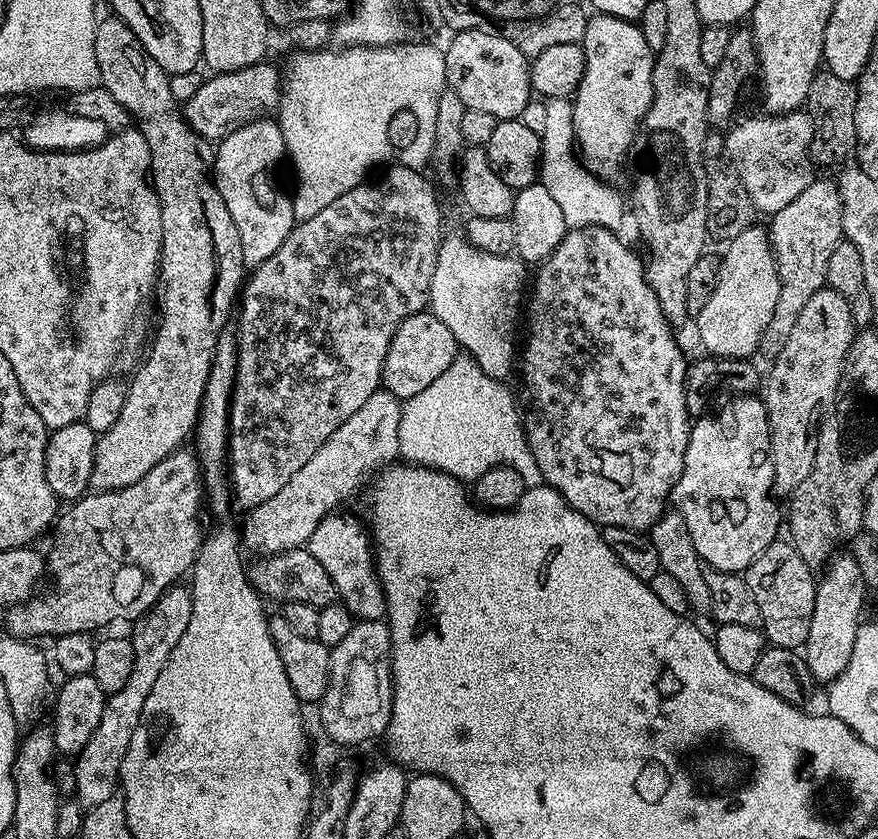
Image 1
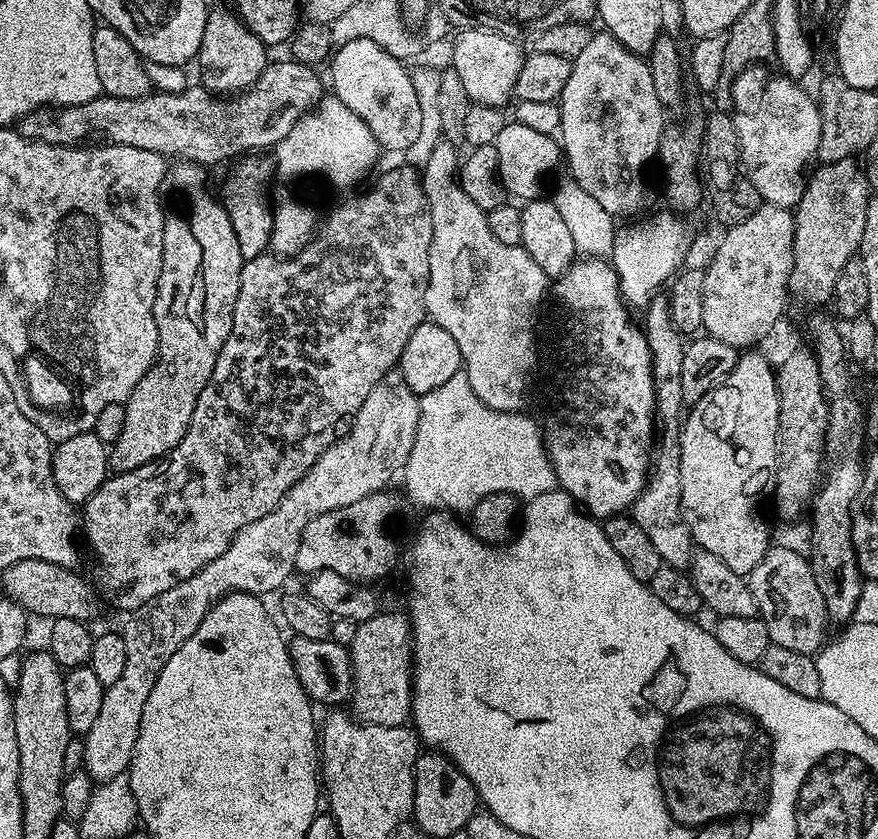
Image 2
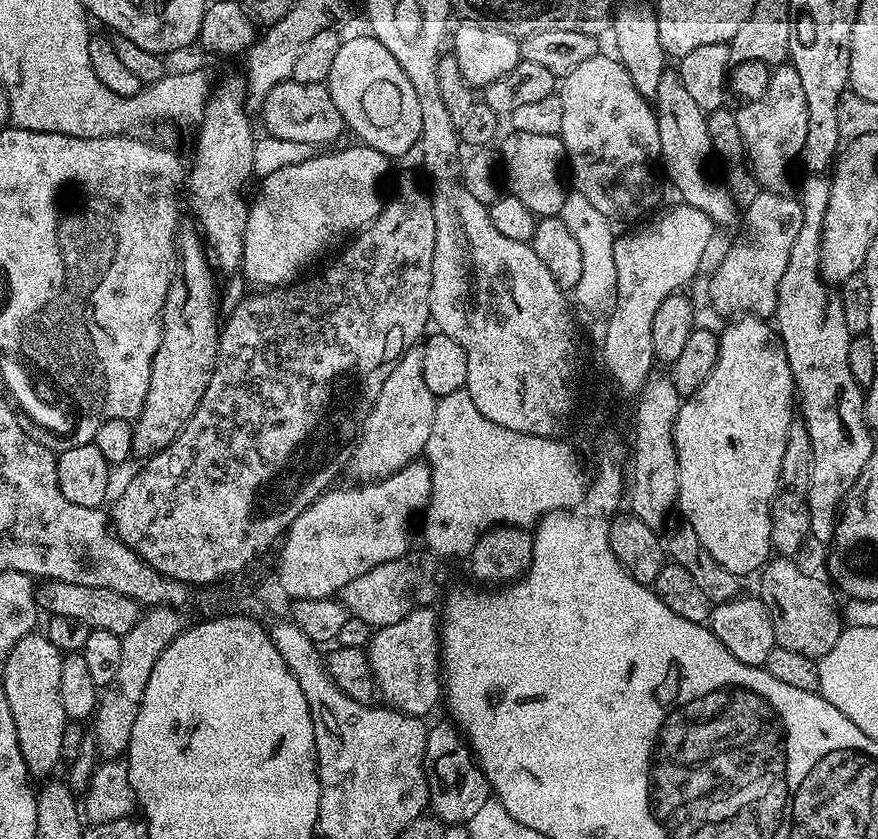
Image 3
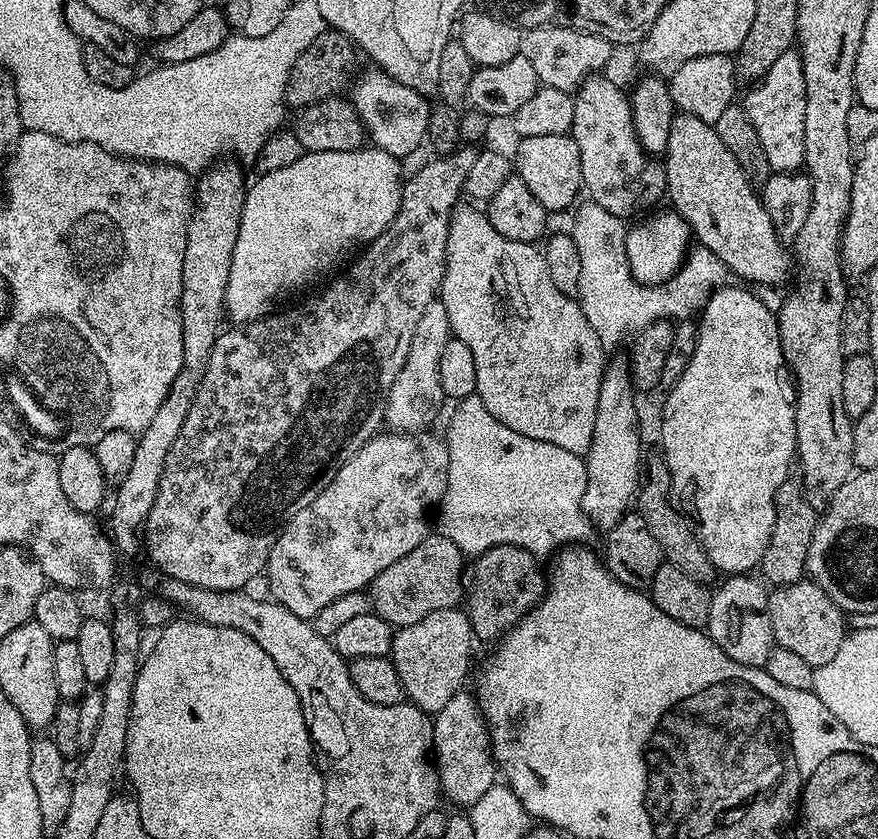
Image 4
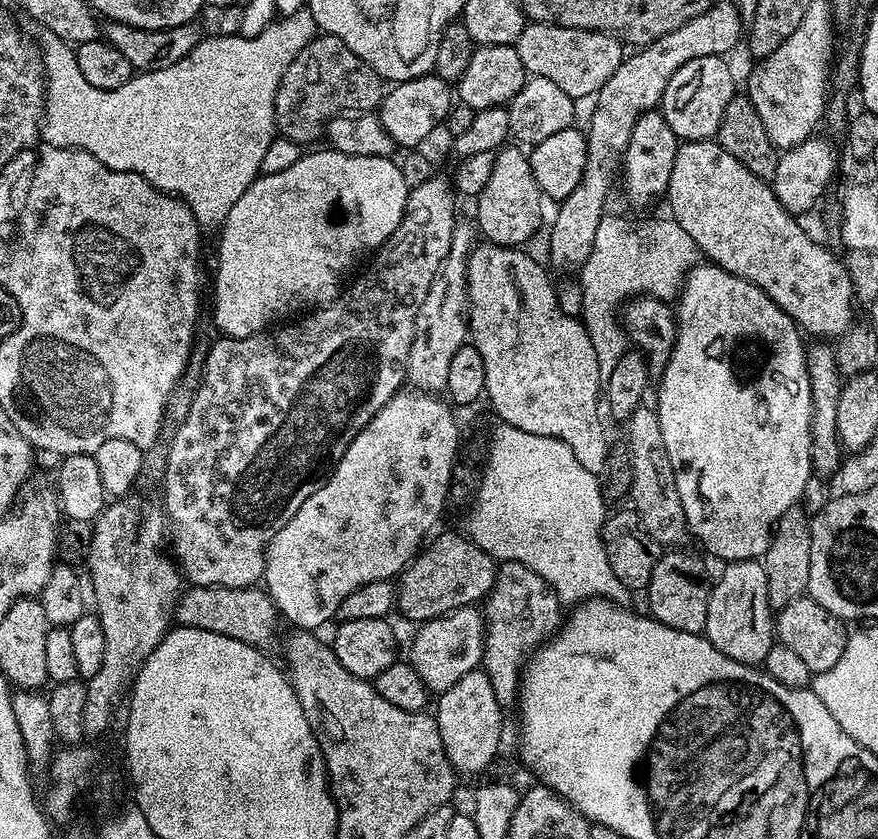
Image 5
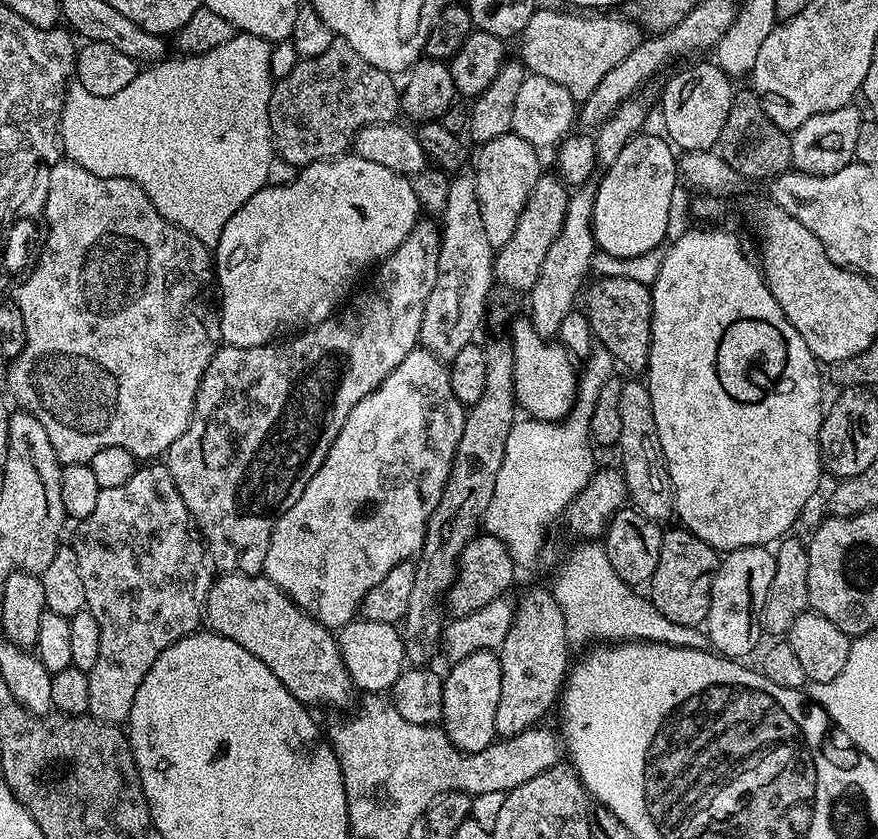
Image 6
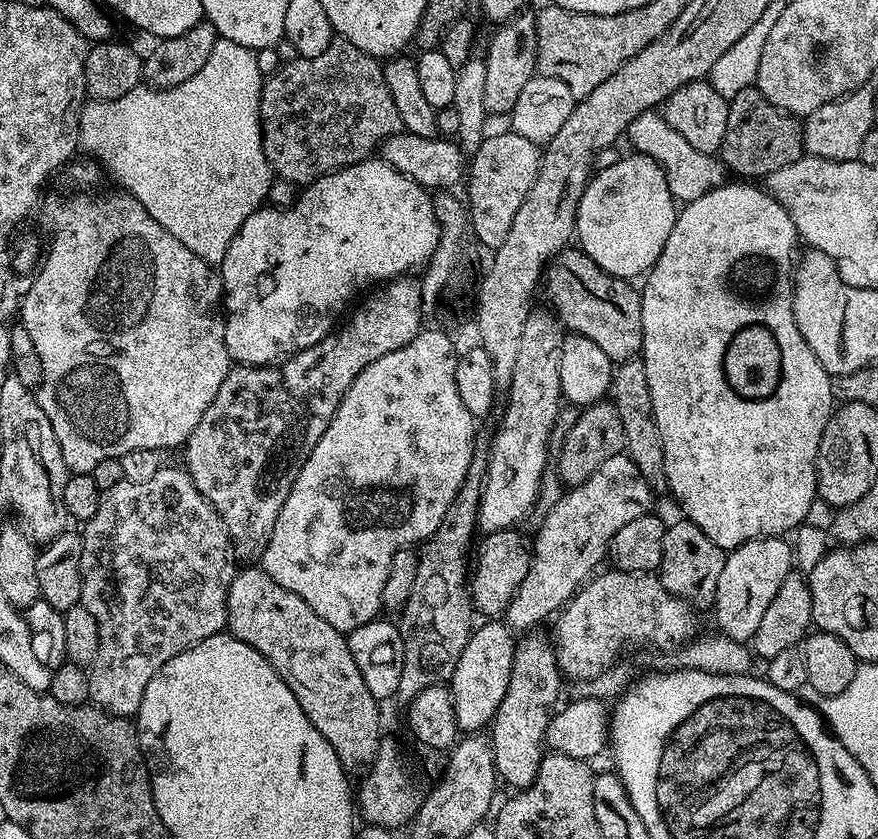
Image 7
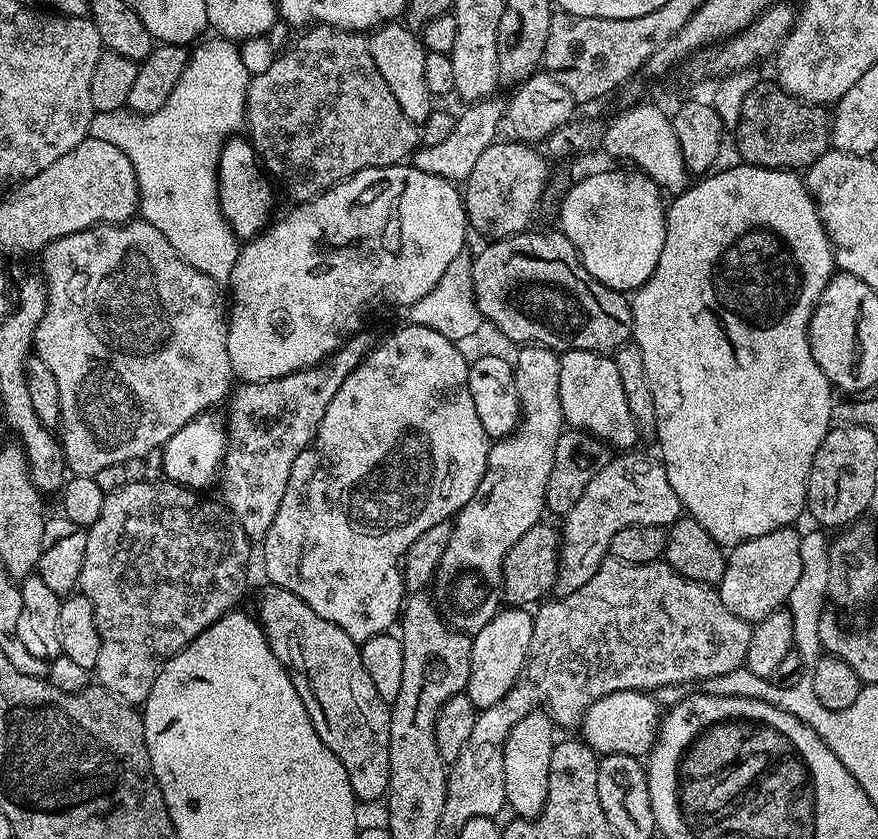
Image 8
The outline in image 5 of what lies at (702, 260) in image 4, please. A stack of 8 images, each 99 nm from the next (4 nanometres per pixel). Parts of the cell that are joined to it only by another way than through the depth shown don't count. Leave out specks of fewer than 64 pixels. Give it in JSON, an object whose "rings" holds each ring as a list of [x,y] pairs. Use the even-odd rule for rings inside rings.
{"rings":[[[605,214],[602,222],[598,222],[598,231],[594,233],[594,244],[586,262],[578,270],[578,283],[582,290],[582,323],[590,334],[590,342],[594,342],[594,355],[598,358],[601,370],[618,366],[618,358],[629,351],[630,341],[626,335],[625,325],[616,317],[620,303],[631,301],[633,298],[651,298],[672,302],[684,286],[684,277],[691,268],[698,263],[698,249],[694,238],[678,226],[678,222],[671,218],[656,220],[649,232],[635,232],[620,216]]]}

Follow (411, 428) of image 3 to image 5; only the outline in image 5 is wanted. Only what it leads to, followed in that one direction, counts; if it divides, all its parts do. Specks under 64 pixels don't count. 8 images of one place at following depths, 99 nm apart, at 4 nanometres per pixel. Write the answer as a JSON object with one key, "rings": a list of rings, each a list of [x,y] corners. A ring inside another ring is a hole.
{"rings":[[[461,219],[452,228],[452,241],[446,258],[426,290],[426,298],[414,322],[414,342],[410,342],[410,358],[406,380],[413,388],[433,394],[443,393],[454,354],[469,339],[468,330],[468,253],[478,240],[478,232],[471,219]]]}

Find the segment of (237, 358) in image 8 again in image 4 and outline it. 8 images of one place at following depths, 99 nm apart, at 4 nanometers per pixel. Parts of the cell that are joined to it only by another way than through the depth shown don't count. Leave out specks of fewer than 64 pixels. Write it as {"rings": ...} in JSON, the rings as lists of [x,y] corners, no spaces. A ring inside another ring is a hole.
{"rings":[[[365,146],[353,152],[304,152],[290,166],[282,166],[273,172],[265,172],[255,177],[257,180],[247,185],[242,206],[242,222],[238,226],[238,242],[234,242],[234,258],[230,262],[230,278],[226,278],[224,311],[233,325],[249,324],[252,320],[261,320],[273,311],[272,303],[320,280],[323,276],[331,277],[340,263],[343,265],[349,258],[355,257],[365,246],[372,243],[375,236],[380,236],[388,229],[390,222],[400,209],[402,195],[402,164],[397,157],[386,154],[386,150],[375,146]]]}

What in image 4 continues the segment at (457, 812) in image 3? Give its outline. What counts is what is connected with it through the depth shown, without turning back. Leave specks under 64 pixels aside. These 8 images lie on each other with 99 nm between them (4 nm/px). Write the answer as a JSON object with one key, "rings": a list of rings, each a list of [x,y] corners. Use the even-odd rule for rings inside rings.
{"rings":[[[461,690],[431,717],[432,751],[436,777],[445,801],[461,804],[468,810],[486,790],[490,790],[498,780],[496,759],[492,757],[492,740],[488,736],[488,725],[480,713],[480,703],[471,691]]]}

